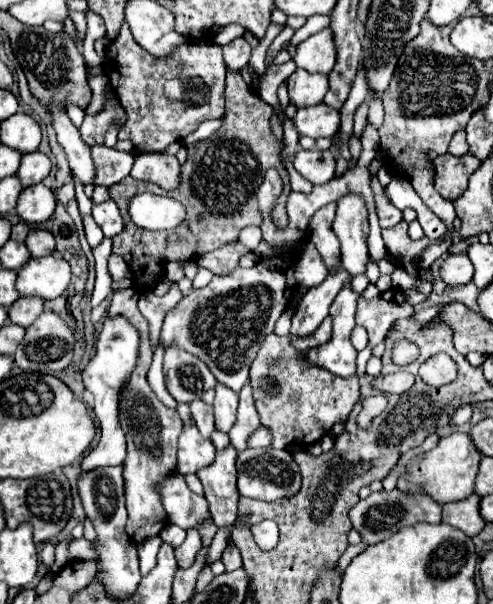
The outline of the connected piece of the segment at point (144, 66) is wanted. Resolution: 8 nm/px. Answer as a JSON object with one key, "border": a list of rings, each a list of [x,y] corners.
{"border":[[[124,22],[110,46],[110,62],[114,68],[108,70],[110,86],[126,110],[126,124],[122,126],[118,140],[134,142],[138,154],[164,152],[172,142],[192,134],[200,122],[224,116],[224,72],[218,70],[222,64],[218,44],[186,42],[176,48],[172,56],[160,60],[136,44]]]}

